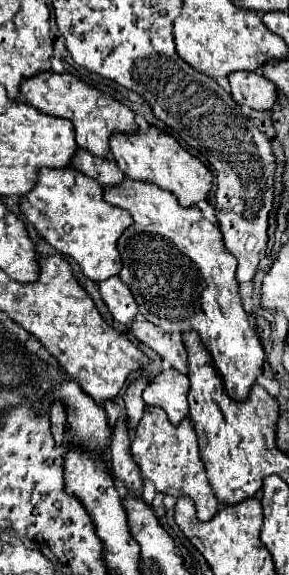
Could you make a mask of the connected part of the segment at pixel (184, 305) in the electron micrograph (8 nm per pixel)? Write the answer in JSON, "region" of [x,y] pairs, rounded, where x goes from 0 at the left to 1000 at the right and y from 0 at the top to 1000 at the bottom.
{"region":[[[439,311],[426,322],[398,325],[398,332],[405,339],[377,332],[356,343],[370,353],[433,363],[460,377],[460,391],[412,416],[412,440],[426,450],[412,485],[446,496],[481,530],[481,551],[522,558],[571,579],[689,579],[696,597],[730,614],[744,642],[772,659],[785,687],[806,697],[848,697],[882,659],[910,649],[917,614],[827,517],[827,496],[813,485],[820,450],[779,433],[758,395],[709,384],[689,360],[626,360],[606,339],[543,322]]]}

